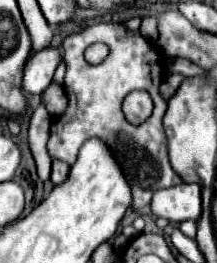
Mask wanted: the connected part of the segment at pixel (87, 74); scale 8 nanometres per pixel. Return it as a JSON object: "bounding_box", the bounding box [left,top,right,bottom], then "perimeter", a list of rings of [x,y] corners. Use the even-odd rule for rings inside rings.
{"bounding_box":[48,23,182,209],"perimeter":[[[98,23],[94,27],[86,27],[84,31],[66,37],[62,49],[68,67],[64,77],[68,109],[52,119],[48,139],[50,157],[74,165],[84,141],[98,137],[118,159],[132,189],[134,209],[148,207],[152,195],[158,189],[180,185],[182,179],[168,161],[166,135],[162,129],[162,117],[166,113],[166,101],[160,95],[160,83],[164,81],[162,53],[154,45],[150,45],[140,31],[130,31],[124,27],[124,23]],[[96,41],[106,43],[110,47],[110,55],[100,65],[88,65],[84,61],[84,49]],[[152,65],[156,65],[156,75],[152,71]],[[132,89],[146,89],[154,101],[154,113],[142,125],[128,123],[122,113],[122,101]]]}

